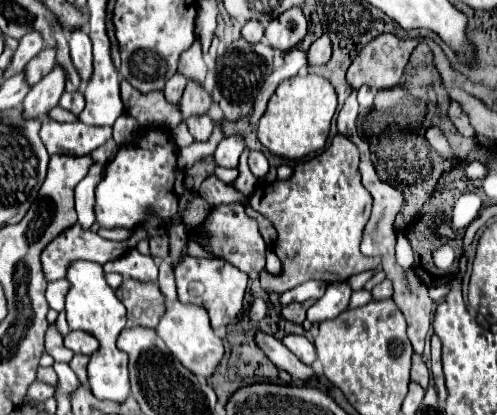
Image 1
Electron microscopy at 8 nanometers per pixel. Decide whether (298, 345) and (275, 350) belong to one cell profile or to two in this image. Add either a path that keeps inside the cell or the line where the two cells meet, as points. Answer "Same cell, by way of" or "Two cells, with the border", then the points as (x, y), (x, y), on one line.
Two cells, with the border (282, 341), (284, 346), (287, 346), (288, 350), (300, 362), (308, 366), (314, 366)

